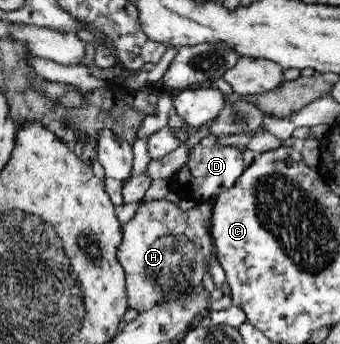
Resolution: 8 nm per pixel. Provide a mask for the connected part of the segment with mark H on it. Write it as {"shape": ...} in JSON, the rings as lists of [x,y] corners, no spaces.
{"shape":[[[144,201],[134,217],[122,225],[122,241],[116,258],[126,272],[128,309],[138,309],[138,313],[148,311],[164,301],[176,301],[202,284],[212,261],[212,239],[205,226],[210,215],[211,202],[183,211],[176,202]]]}

